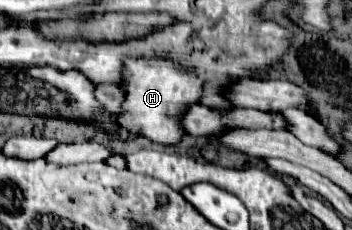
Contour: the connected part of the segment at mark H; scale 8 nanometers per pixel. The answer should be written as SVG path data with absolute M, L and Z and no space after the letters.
M128 59L122 85L126 89L126 111L118 115L120 125L160 145L178 143L184 135L184 129L176 121L176 115L184 111L182 105L198 103L200 81L196 79L196 75L180 71L176 63L166 59Z

